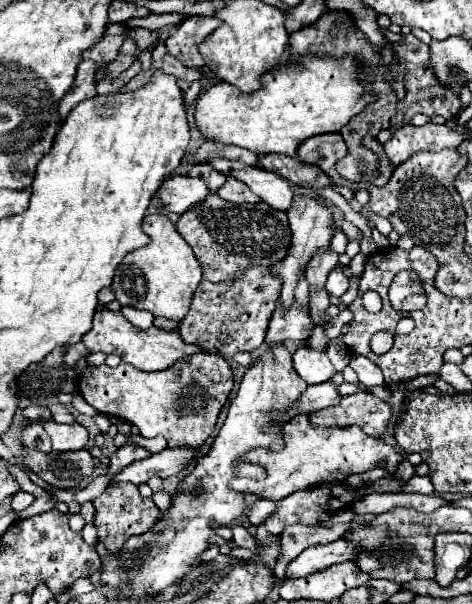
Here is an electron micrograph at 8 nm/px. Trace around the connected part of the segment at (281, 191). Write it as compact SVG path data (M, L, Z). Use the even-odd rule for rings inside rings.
M211 157L207 163L223 175L243 181L247 187L253 189L255 195L259 195L265 203L273 205L275 209L287 211L291 207L293 191L291 191L289 183L283 177L279 177L277 173L249 167L239 161L229 161L223 157Z

